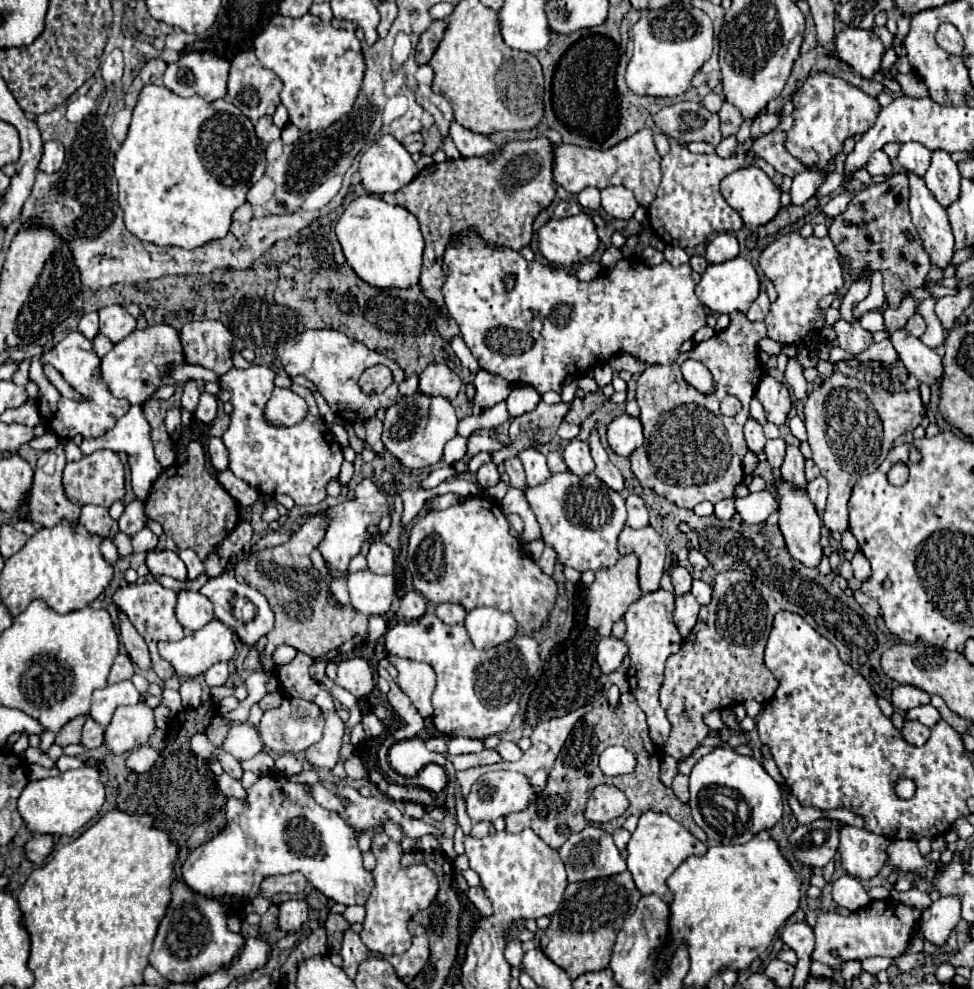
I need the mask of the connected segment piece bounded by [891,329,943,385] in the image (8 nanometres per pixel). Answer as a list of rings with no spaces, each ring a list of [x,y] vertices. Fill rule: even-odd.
[[[903,329],[891,335],[891,343],[897,349],[899,359],[905,363],[907,371],[925,385],[939,385],[943,377],[943,357],[923,345],[917,337],[907,335]]]

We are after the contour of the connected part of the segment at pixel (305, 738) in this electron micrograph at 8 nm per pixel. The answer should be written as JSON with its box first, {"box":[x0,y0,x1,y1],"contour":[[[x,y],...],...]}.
{"box":[257,697,325,755],"contour":[[[283,697],[283,703],[279,707],[263,713],[261,723],[257,725],[257,731],[269,751],[283,755],[283,753],[301,753],[313,743],[317,743],[323,735],[323,727],[325,727],[325,717],[315,703],[309,703],[305,699]]]}

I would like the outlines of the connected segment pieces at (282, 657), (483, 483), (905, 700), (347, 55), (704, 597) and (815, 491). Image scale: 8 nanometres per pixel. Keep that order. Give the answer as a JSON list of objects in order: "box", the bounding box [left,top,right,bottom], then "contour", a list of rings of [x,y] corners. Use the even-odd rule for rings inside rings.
[{"box":[275,645,297,665],"contour":[[[281,645],[277,651],[275,651],[275,663],[277,665],[287,665],[287,663],[291,663],[293,661],[293,657],[297,655],[297,651],[293,649],[293,647],[289,647],[289,645]]]},{"box":[477,463,499,489],"contour":[[[495,463],[481,465],[481,469],[477,471],[477,481],[479,481],[479,487],[481,487],[481,489],[487,489],[487,487],[497,485],[497,483],[499,483],[499,471],[497,471],[497,465],[495,465]]]},{"box":[891,685,929,711],"contour":[[[897,685],[891,693],[891,703],[895,709],[901,709],[901,711],[909,711],[913,707],[919,707],[919,705],[927,705],[929,703],[929,695],[919,689],[919,687],[913,687],[913,685]]]},{"box":[255,13,365,131],"contour":[[[309,13],[297,19],[283,15],[273,17],[255,39],[255,53],[261,65],[283,81],[281,103],[287,107],[291,123],[301,131],[325,129],[349,113],[365,77],[361,41],[355,33],[335,29],[331,23]]]},{"box":[691,579,711,605],"contour":[[[693,579],[693,587],[691,587],[691,593],[695,595],[695,599],[697,599],[701,605],[707,605],[707,603],[711,601],[711,585],[707,585],[705,581]]]},{"box":[807,477,827,513],"contour":[[[815,477],[813,481],[809,481],[807,495],[815,505],[815,509],[821,513],[825,509],[825,499],[827,499],[827,481],[823,477]]]}]

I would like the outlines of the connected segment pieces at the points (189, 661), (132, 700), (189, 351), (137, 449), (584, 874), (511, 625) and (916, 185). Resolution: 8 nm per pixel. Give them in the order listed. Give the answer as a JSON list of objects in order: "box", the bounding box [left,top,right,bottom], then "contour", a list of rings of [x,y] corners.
[{"box":[159,619,235,677],"contour":[[[219,619],[209,621],[203,629],[193,631],[175,643],[159,643],[159,655],[169,661],[179,677],[197,677],[205,673],[211,665],[219,661],[229,661],[235,655],[235,635],[229,627],[225,627]]]},{"box":[89,681,141,727],"contour":[[[121,681],[115,685],[107,685],[103,689],[93,691],[91,699],[91,711],[89,715],[103,727],[109,725],[113,713],[121,705],[135,705],[141,701],[141,695],[133,687],[131,681]]]},{"box":[179,321,233,375],"contour":[[[191,321],[179,331],[187,363],[199,363],[217,375],[233,367],[233,337],[221,321]]]},{"box":[79,405,163,501],"contour":[[[131,405],[131,409],[105,435],[101,435],[97,439],[83,439],[79,449],[83,451],[83,455],[91,455],[93,451],[99,451],[99,449],[111,449],[111,451],[117,451],[117,453],[127,453],[129,455],[129,467],[131,467],[133,491],[141,501],[147,501],[151,485],[155,483],[157,475],[161,475],[161,471],[163,471],[159,461],[155,459],[153,443],[151,443],[151,437],[149,437],[149,423],[147,423],[147,419],[141,411],[141,405]]]},{"box":[559,827,627,883],"contour":[[[585,827],[581,833],[571,835],[559,847],[559,855],[561,855],[561,859],[563,859],[565,867],[567,867],[569,883],[585,881],[585,879],[597,879],[597,877],[609,877],[609,875],[617,875],[617,873],[627,869],[627,865],[621,859],[619,849],[615,847],[611,835],[607,831],[603,831],[601,827]]]},{"box":[463,607,517,649],"contour":[[[479,607],[467,613],[463,621],[473,645],[477,649],[497,647],[517,633],[517,621],[493,607]]]},{"box":[905,171,953,269],"contour":[[[905,171],[909,179],[909,209],[913,215],[913,223],[923,239],[925,251],[939,269],[949,267],[953,257],[953,233],[949,227],[949,219],[941,203],[929,195],[923,177]]]}]

